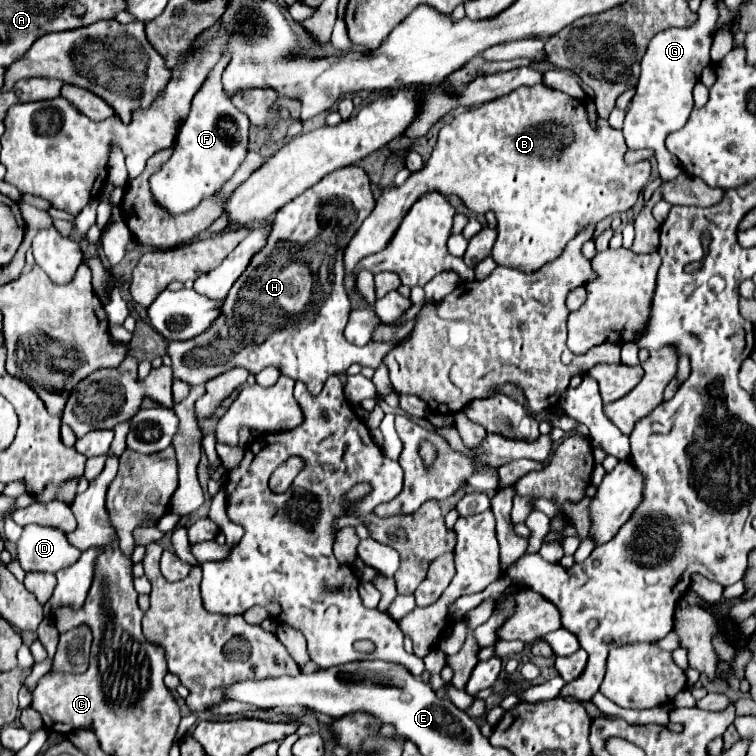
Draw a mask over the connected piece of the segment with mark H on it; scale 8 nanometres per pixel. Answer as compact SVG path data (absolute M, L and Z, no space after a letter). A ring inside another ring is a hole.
M346 166L328 174L282 206L264 248L250 260L246 284L230 288L212 326L192 340L170 342L174 378L194 386L236 366L248 368L250 374L274 366L282 374L302 380L316 394L328 376L342 374L352 364L378 368L386 352L398 344L396 340L370 340L366 346L356 346L344 338L352 310L344 286L344 250L372 210L370 180L360 166Z

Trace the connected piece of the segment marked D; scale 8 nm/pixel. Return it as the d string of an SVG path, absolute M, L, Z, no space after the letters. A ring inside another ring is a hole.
M28 524L16 546L16 556L26 572L58 572L80 558L80 550L72 546L66 532L54 526Z

